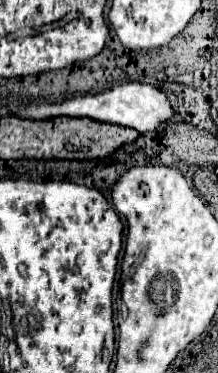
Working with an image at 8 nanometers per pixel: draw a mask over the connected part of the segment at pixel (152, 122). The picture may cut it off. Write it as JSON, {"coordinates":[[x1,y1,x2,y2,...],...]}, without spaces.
{"coordinates":[[128,82,128,84,120,84,112,90,106,90,96,96,94,94,78,96,78,98,64,100,60,104,42,104,42,106,32,104,28,108,20,108,18,116,22,116,22,118,52,118,52,116,92,118,98,122,128,126,128,128,134,128,142,134,146,134,146,132,158,132,174,116,174,108,160,88,154,88,154,86,142,84,142,82]]}

